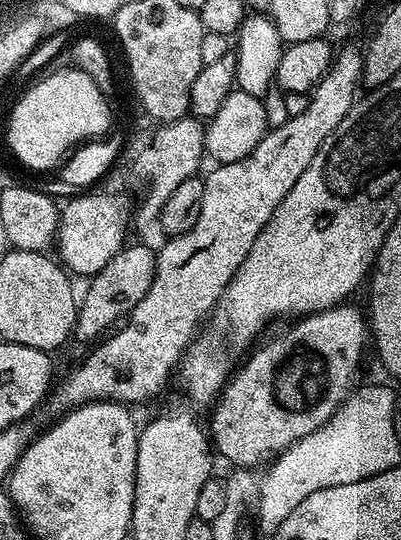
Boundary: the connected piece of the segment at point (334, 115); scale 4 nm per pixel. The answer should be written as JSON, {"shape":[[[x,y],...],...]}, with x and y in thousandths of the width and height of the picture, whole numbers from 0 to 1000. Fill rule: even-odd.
{"shape":[[[863,87],[845,102],[840,96],[813,141],[793,152],[771,178],[768,202],[758,202],[758,209],[721,215],[713,228],[671,237],[646,267],[603,296],[544,302],[534,309],[536,317],[524,326],[511,326],[509,372],[499,372],[499,402],[489,402],[489,417],[479,417],[469,431],[416,441],[414,452],[392,459],[379,524],[359,550],[349,550],[349,565],[332,569],[324,581],[312,585],[309,596],[292,607],[294,615],[287,611],[267,619],[204,674],[147,717],[142,711],[132,719],[130,739],[135,731],[135,746],[147,754],[147,763],[182,761],[187,754],[247,743],[307,750],[364,746],[411,720],[414,707],[424,694],[429,702],[436,693],[476,628],[534,574],[589,498],[599,498],[608,476],[618,476],[618,461],[628,461],[638,439],[658,424],[678,394],[688,394],[698,372],[718,365],[718,350],[728,350],[748,320],[768,313],[778,291],[788,291],[788,276],[808,269],[818,246],[828,246],[828,239],[838,239],[838,231],[848,231],[848,224],[858,224],[858,217],[868,217],[868,209],[883,200],[883,167],[898,161],[905,107],[905,96],[895,89],[890,94],[883,87]]]}

